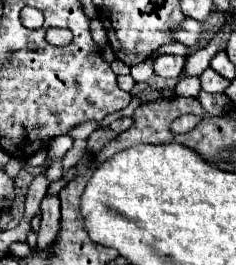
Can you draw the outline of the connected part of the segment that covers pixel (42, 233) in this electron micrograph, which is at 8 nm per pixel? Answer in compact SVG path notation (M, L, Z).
M46 194L42 200L42 224L38 230L38 248L50 248L60 228L60 200L58 194Z

